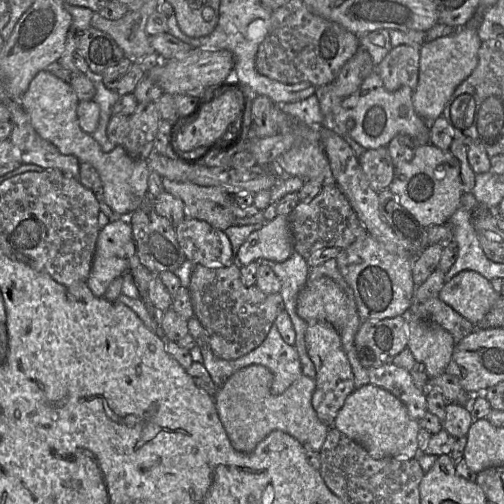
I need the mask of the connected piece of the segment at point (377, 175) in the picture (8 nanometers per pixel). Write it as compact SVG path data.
M386 146L367 149L358 161L370 186L376 192L390 186L395 175L395 166Z

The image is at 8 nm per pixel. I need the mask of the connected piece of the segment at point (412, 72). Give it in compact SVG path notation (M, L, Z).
M400 45L391 49L381 63L376 66L384 87L396 91L402 86L414 90L419 81L420 49Z

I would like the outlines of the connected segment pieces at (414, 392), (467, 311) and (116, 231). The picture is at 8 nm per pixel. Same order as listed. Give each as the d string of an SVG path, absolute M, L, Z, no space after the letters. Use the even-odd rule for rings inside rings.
M385 364L368 369L370 383L381 387L398 398L408 410L409 415L421 420L427 413L426 388L415 386L412 377L404 368Z
M463 270L446 281L439 293L443 302L474 325L485 317L500 296L490 280L473 270Z
M127 217L117 218L99 230L87 285L96 297L104 297L110 283L129 271L130 258L136 254L132 227Z

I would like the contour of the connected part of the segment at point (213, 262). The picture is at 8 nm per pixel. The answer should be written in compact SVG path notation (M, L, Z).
M185 218L175 227L175 233L180 248L194 265L226 267L235 262L224 231L205 221Z

